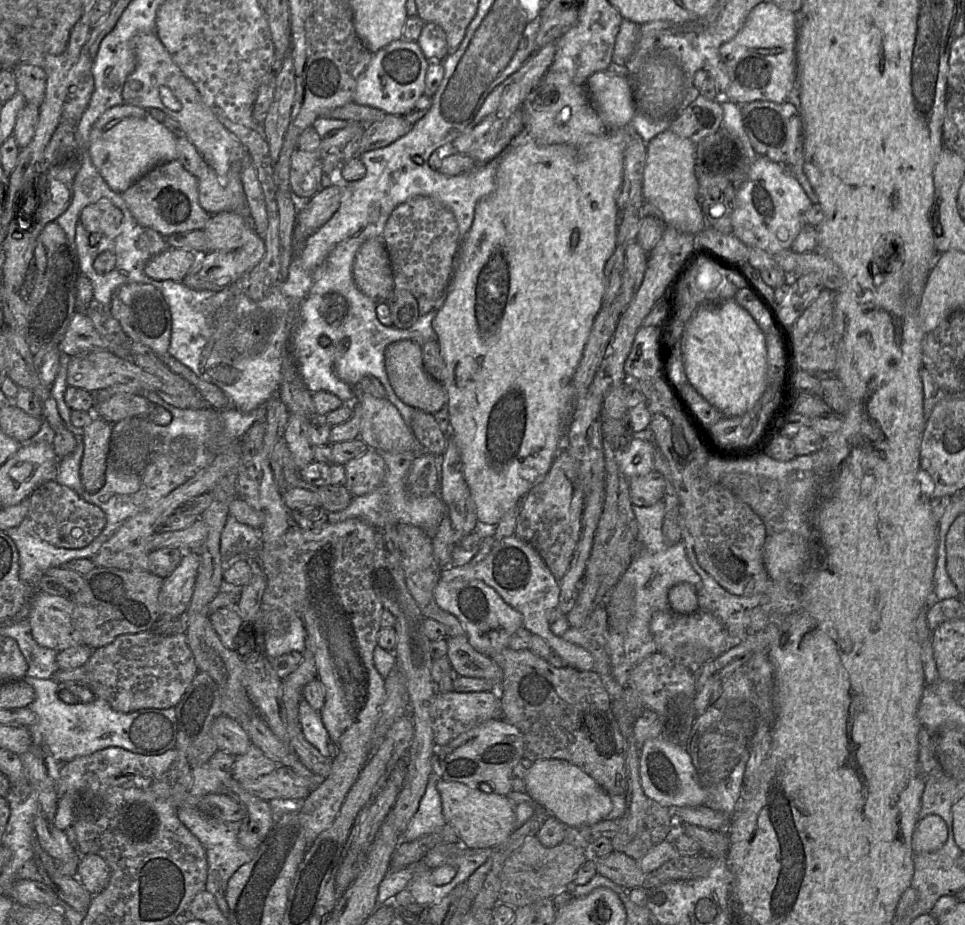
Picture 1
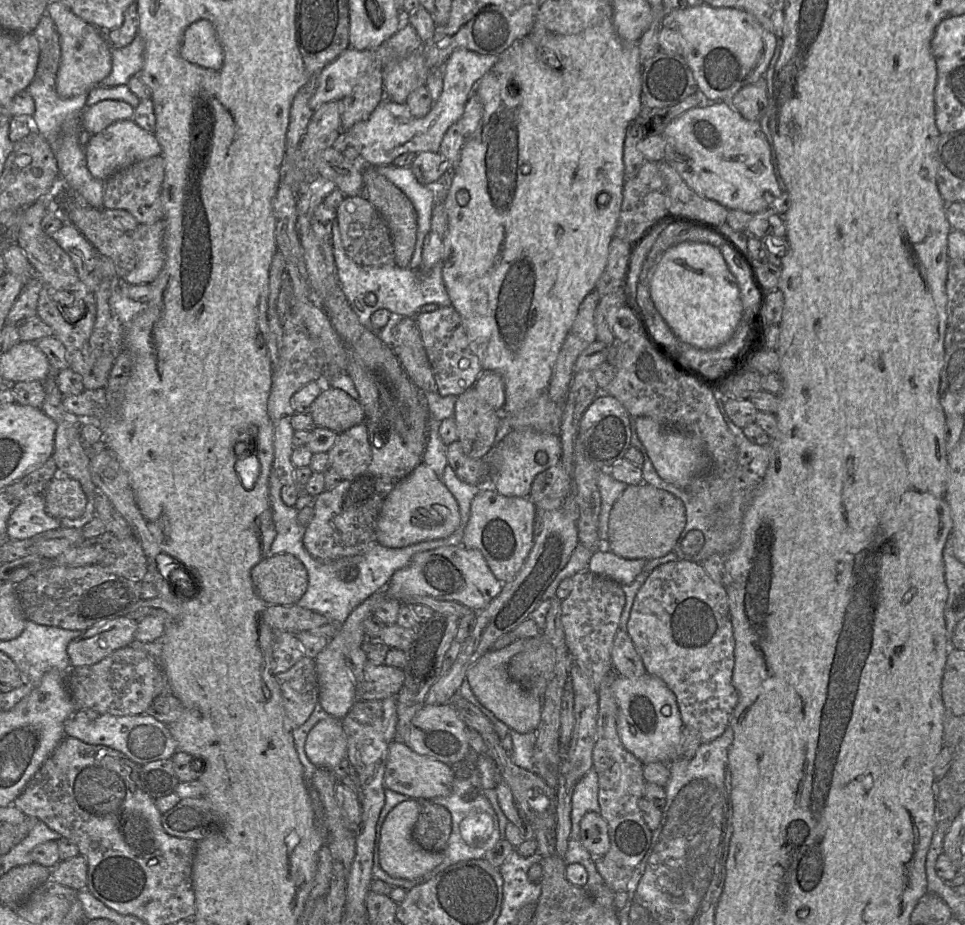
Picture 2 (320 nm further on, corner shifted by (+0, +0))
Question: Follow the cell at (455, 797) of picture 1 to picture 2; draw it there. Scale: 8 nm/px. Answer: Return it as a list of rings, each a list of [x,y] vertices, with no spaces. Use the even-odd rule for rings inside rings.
[[[393,740],[390,743],[384,774],[385,788],[416,800],[433,800],[435,797],[448,796],[452,791],[455,778],[455,771],[447,764],[420,755],[402,742]]]

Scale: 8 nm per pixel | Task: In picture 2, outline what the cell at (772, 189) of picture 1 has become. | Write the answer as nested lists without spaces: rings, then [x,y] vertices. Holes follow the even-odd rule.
[[[725,102],[692,108],[672,120],[662,132],[666,140],[667,161],[698,195],[713,200],[728,210],[742,210],[749,214],[766,211],[782,192],[774,174],[770,145],[759,121],[746,120]]]

